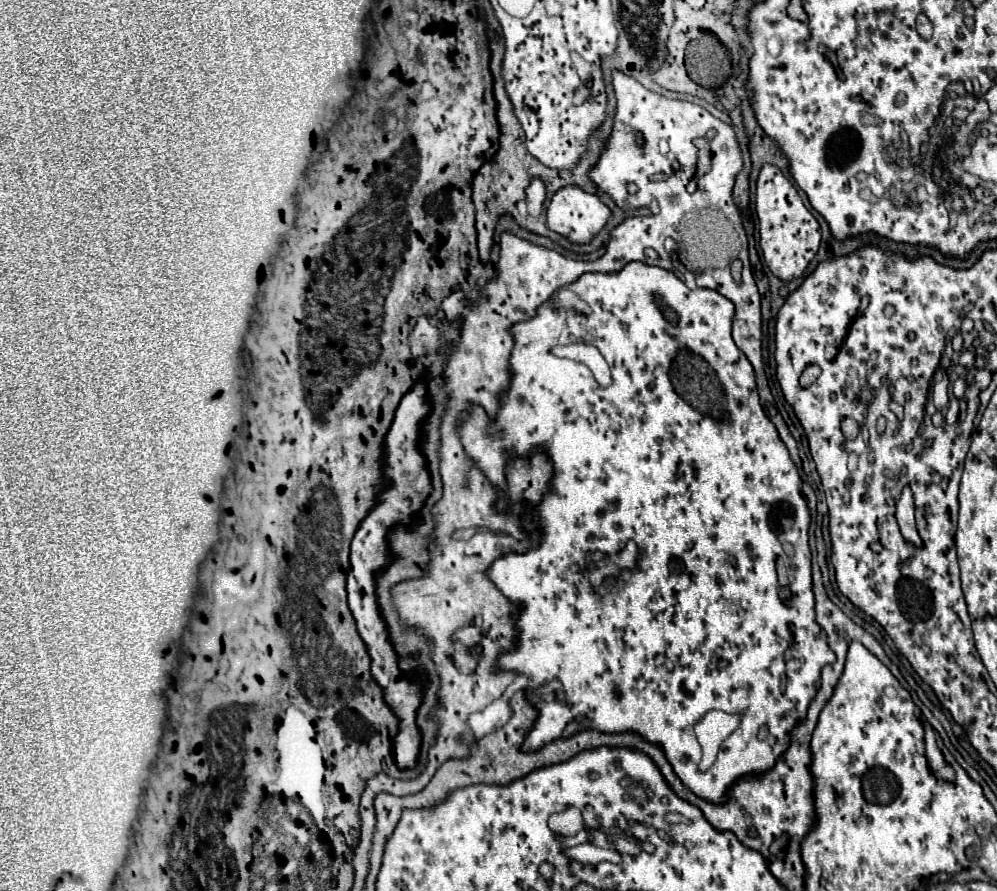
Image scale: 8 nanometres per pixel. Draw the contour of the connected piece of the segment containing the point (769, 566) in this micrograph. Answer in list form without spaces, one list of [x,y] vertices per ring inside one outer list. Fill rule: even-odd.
[[[628,263],[620,273],[586,273],[576,283],[570,285],[570,291],[574,291],[582,301],[586,301],[592,313],[580,315],[544,303],[538,309],[536,317],[516,323],[512,327],[514,333],[514,349],[510,357],[512,383],[504,397],[504,407],[500,407],[496,421],[490,421],[484,409],[474,407],[470,413],[464,413],[464,425],[460,431],[462,445],[468,457],[482,469],[488,481],[498,489],[500,497],[496,503],[498,509],[506,505],[504,463],[510,459],[510,455],[526,457],[528,453],[532,453],[532,449],[540,447],[546,449],[554,463],[552,487],[536,509],[540,517],[538,527],[542,529],[540,547],[530,549],[524,555],[508,553],[496,559],[488,571],[494,585],[512,603],[524,605],[524,609],[518,611],[516,623],[520,631],[518,647],[502,655],[498,659],[498,667],[516,669],[520,675],[530,677],[530,683],[526,687],[528,693],[542,691],[538,699],[542,703],[536,703],[540,717],[536,719],[536,725],[528,733],[524,749],[540,749],[540,745],[546,745],[556,737],[570,737],[580,729],[600,729],[602,733],[624,733],[624,729],[632,729],[634,733],[648,737],[648,741],[660,741],[660,745],[664,745],[664,753],[670,765],[676,769],[676,775],[692,793],[696,793],[698,797],[708,797],[708,801],[724,801],[724,789],[728,789],[728,781],[732,781],[732,777],[740,777],[740,773],[752,773],[752,769],[768,769],[768,765],[772,765],[772,761],[780,757],[784,745],[788,745],[788,729],[792,729],[792,725],[796,725],[796,721],[804,717],[808,703],[812,701],[816,689],[820,687],[820,669],[836,661],[836,655],[828,647],[824,629],[814,621],[814,593],[808,549],[810,509],[806,499],[802,497],[802,479],[776,427],[766,417],[760,405],[754,369],[750,361],[732,341],[734,319],[732,301],[728,301],[724,295],[712,289],[688,289],[684,281],[680,281],[672,271],[640,263]],[[570,343],[588,343],[598,347],[598,351],[610,365],[612,383],[608,387],[600,387],[586,365],[552,355],[552,347]],[[601,553],[613,554],[601,557]],[[588,559],[594,566],[591,574]],[[623,567],[629,569],[622,569],[614,576],[615,568]],[[710,709],[720,709],[732,715],[742,713],[742,719],[732,737],[722,743],[716,763],[708,771],[700,771],[698,763],[702,751],[700,745],[696,745],[694,725]]]

